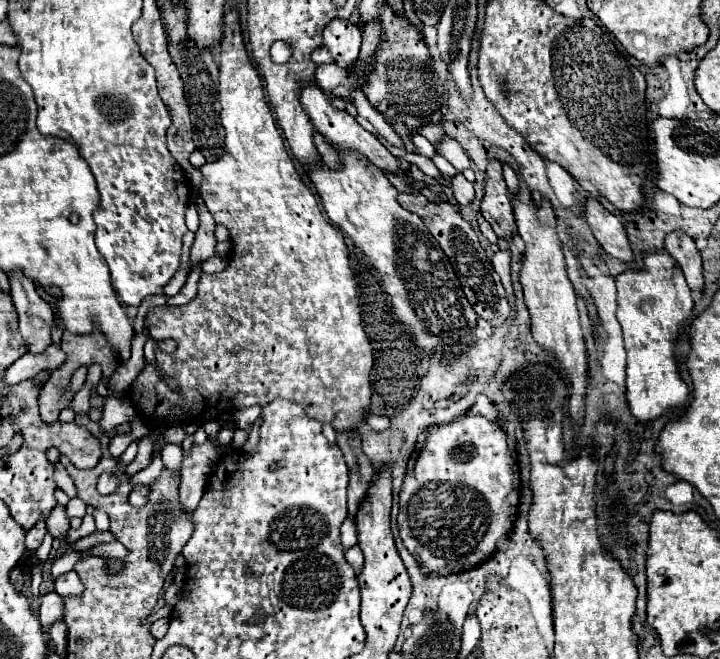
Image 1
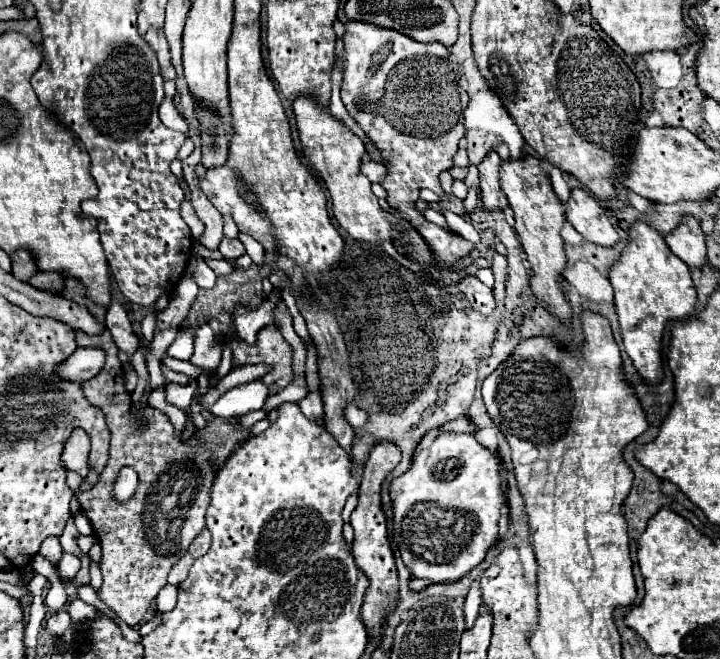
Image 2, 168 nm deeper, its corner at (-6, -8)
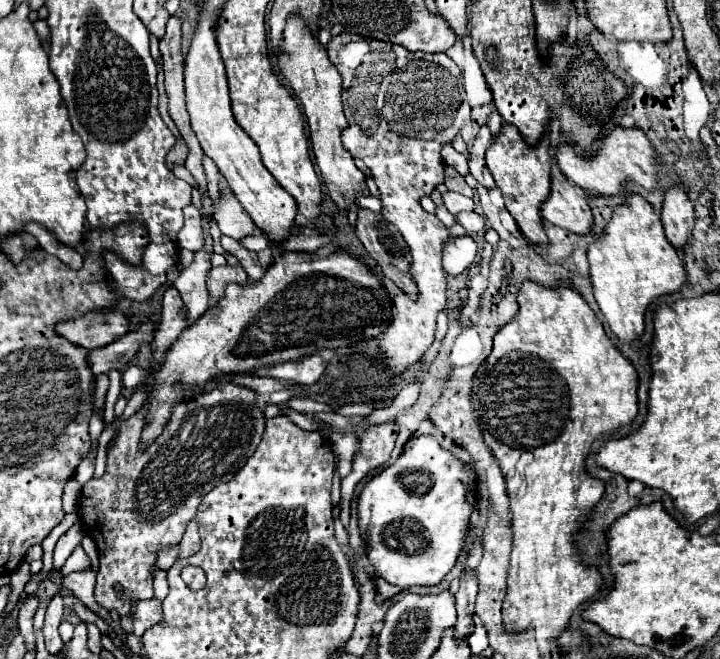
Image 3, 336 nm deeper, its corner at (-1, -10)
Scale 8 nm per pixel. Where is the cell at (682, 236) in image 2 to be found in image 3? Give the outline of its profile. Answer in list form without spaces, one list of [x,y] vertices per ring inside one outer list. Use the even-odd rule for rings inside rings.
[[[675,186],[665,192],[663,210],[661,210],[661,222],[665,228],[665,236],[671,242],[675,250],[683,250],[691,244],[693,238],[693,224],[695,224],[695,212],[693,204],[685,192],[685,188]]]

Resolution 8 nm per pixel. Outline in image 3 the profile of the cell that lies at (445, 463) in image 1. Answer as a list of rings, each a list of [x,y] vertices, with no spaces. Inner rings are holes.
[[[417,436],[417,438],[411,438],[407,444],[405,444],[405,450],[401,454],[401,458],[393,464],[393,466],[387,466],[385,470],[381,470],[377,476],[371,478],[371,482],[365,484],[365,488],[361,490],[359,494],[359,506],[357,506],[357,514],[359,514],[359,526],[361,530],[369,536],[369,564],[375,568],[375,576],[377,578],[385,578],[387,582],[391,584],[397,584],[397,586],[403,586],[403,588],[411,588],[415,584],[419,586],[435,586],[439,584],[447,574],[449,570],[455,566],[459,554],[463,552],[465,548],[465,540],[469,536],[469,524],[471,524],[471,516],[477,512],[477,496],[475,492],[471,490],[469,486],[471,482],[471,468],[461,462],[451,450],[445,450],[435,438],[429,438],[429,436]]]

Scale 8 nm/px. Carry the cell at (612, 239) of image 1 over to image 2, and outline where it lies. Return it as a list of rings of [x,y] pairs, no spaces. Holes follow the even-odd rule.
[[[582,188],[570,190],[566,220],[588,242],[594,242],[600,246],[614,246],[618,242],[618,232],[608,220],[604,208]]]

